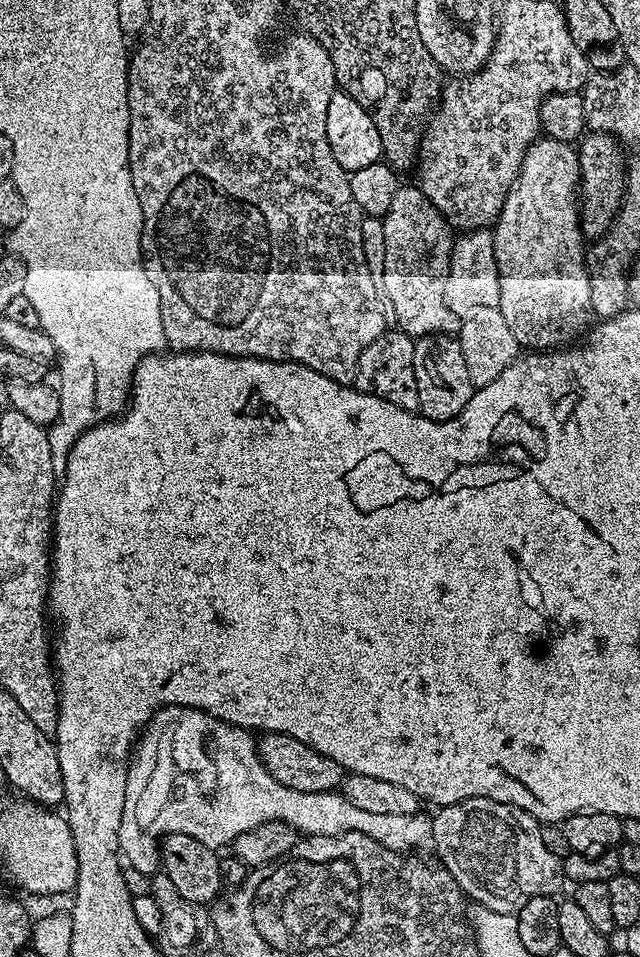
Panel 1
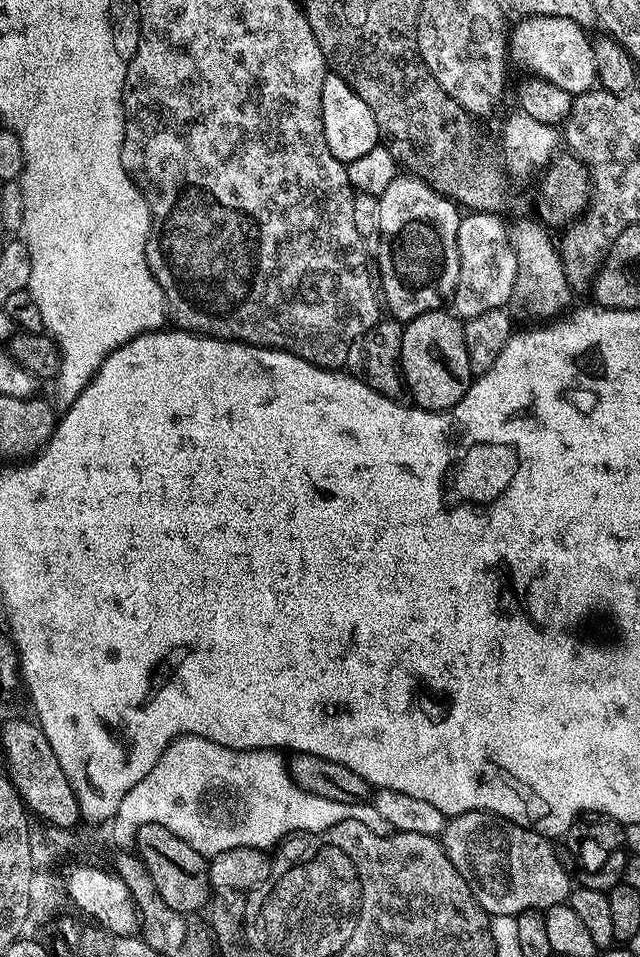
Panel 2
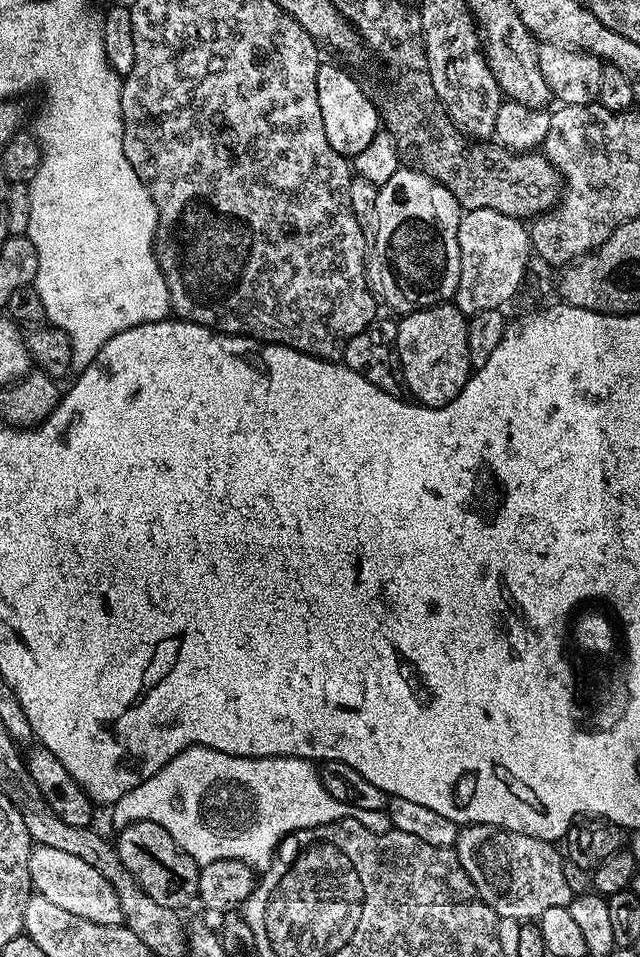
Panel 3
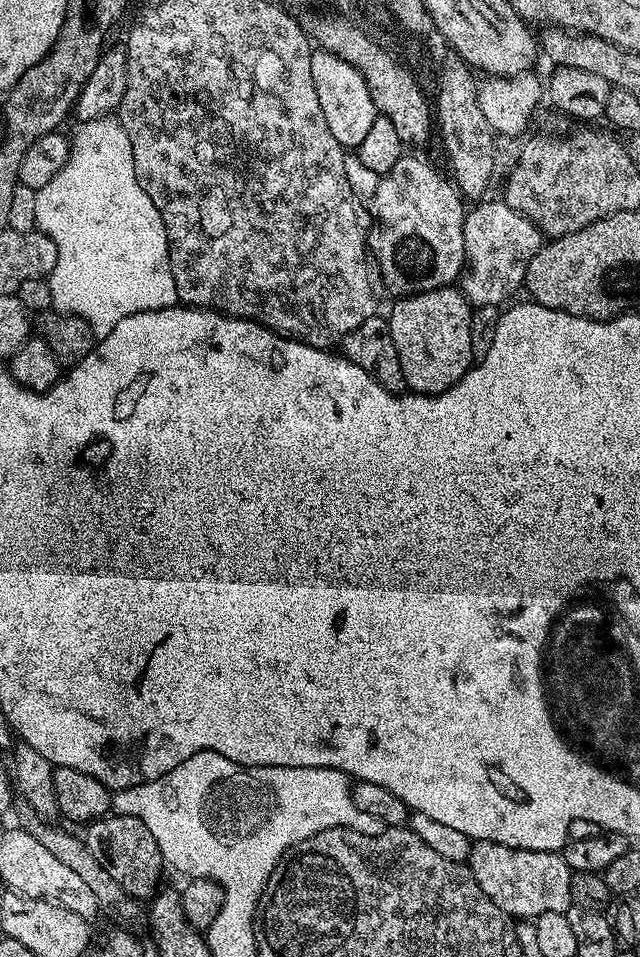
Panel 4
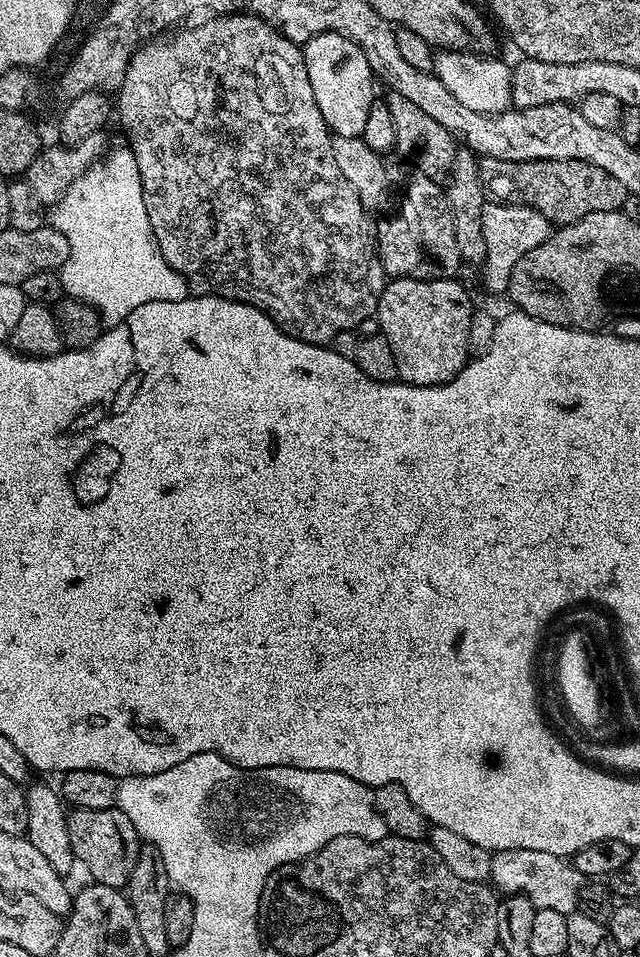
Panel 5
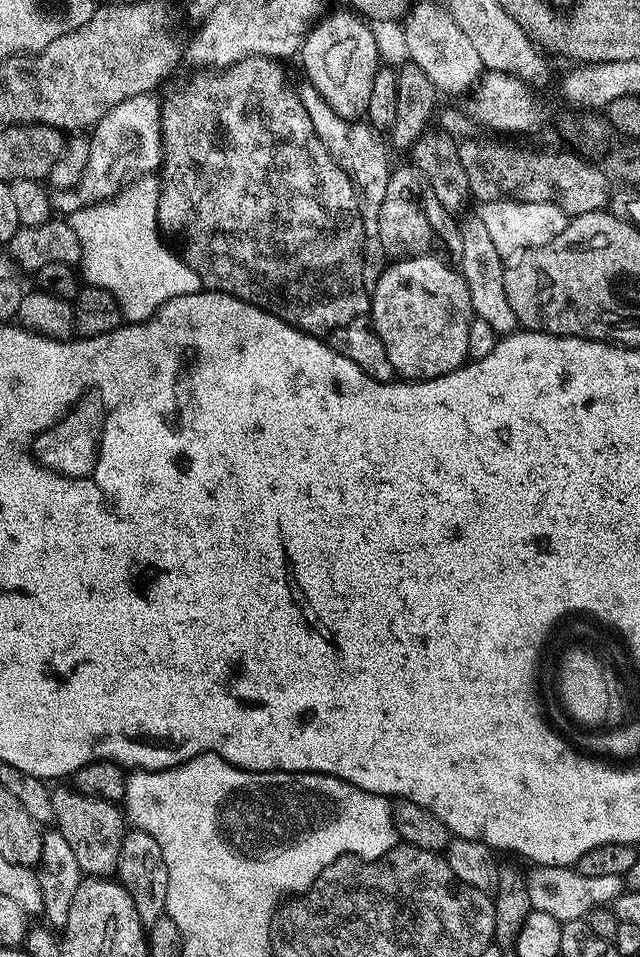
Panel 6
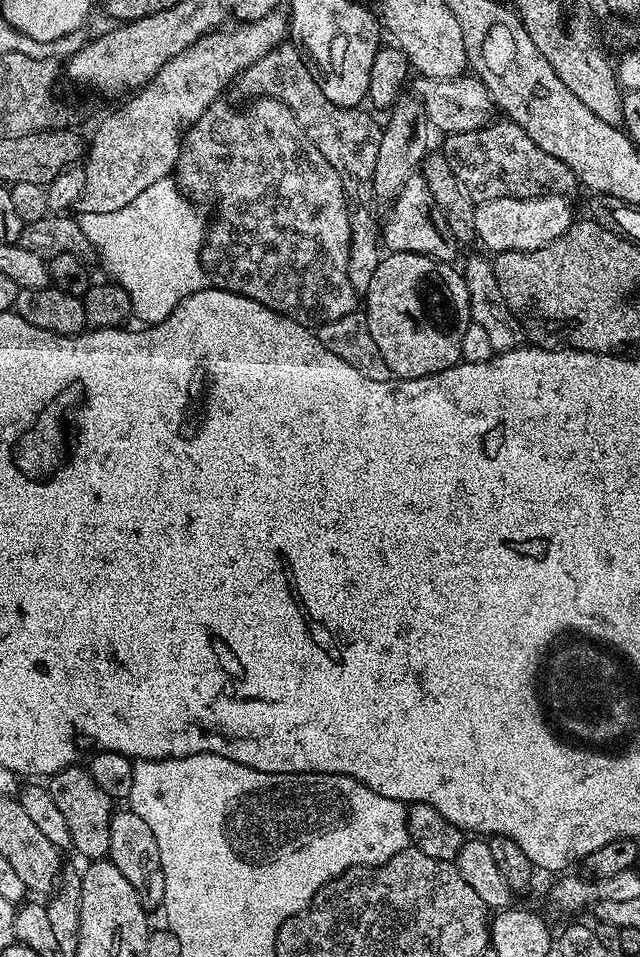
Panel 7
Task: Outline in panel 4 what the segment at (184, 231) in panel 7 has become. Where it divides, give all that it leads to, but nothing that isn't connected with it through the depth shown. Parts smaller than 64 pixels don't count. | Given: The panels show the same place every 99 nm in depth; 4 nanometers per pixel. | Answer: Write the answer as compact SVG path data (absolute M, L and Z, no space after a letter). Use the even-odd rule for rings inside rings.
M112 114L75 126L76 133L70 136L68 160L46 186L38 189L34 214L37 229L47 234L58 250L54 270L46 277L52 308L88 321L93 332L103 334L118 326L122 318L130 318L130 314L173 307L177 303L176 287L168 257L166 226L158 206L154 206L150 194L138 182L126 130Z

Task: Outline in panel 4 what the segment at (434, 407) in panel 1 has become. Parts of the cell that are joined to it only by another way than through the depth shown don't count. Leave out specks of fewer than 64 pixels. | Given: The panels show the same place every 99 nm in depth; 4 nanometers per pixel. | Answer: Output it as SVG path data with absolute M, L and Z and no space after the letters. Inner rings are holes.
M456 286L419 292L416 296L405 296L395 302L397 304L393 306L392 313L387 313L386 319L390 326L390 338L394 338L394 350L398 350L398 362L402 362L405 385L421 396L436 396L440 392L450 390L474 363L470 346L473 305L469 304L463 291Z

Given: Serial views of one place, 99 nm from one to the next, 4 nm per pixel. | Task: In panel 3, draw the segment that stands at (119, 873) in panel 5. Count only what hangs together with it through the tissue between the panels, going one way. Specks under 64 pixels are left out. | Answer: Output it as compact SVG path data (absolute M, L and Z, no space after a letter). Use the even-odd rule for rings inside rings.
M134 820L119 829L120 837L114 840L114 847L122 866L134 874L138 886L158 902L158 906L166 906L173 910L180 910L183 904L193 902L198 892L198 878L201 865L194 858L183 852L158 826L158 822L149 820Z

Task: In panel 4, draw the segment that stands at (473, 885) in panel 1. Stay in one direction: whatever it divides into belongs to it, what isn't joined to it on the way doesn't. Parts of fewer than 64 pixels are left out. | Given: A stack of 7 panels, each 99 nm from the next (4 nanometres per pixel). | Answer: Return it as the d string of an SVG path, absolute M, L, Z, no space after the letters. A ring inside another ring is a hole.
M478 840L473 843L466 863L478 886L482 886L482 894L486 894L486 898L490 898L505 917L535 918L547 912L567 913L573 907L570 898L573 871L560 852L511 848L498 842Z

